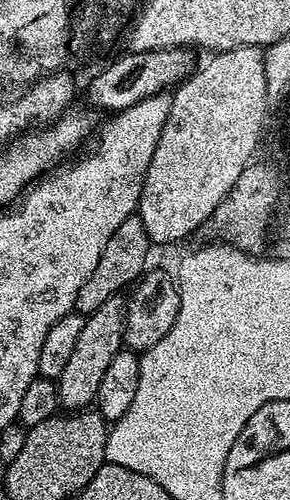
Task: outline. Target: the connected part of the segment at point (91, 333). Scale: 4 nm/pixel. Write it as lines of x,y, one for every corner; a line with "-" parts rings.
121,296
108,299
108,303
96,307
86,317
80,336
76,338
76,347
64,371
56,379
58,386
58,404
66,411
82,411
93,406
98,399
100,382
104,379
104,370
112,363
112,359
124,348
122,335
124,333
124,319
126,318
126,303

